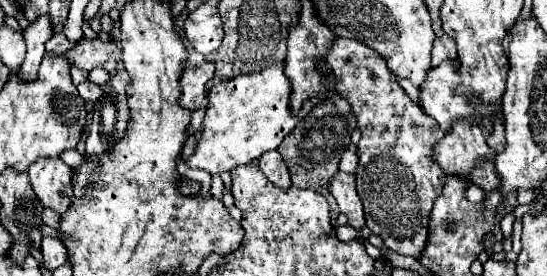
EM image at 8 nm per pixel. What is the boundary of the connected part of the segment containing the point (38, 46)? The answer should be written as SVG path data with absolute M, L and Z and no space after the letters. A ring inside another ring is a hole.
M41 16L25 30L23 38L27 44L27 56L25 56L23 66L17 70L17 76L21 76L21 82L37 78L37 70L39 70L41 58L45 54L45 42L51 38L51 28L53 26L51 26L49 18Z

